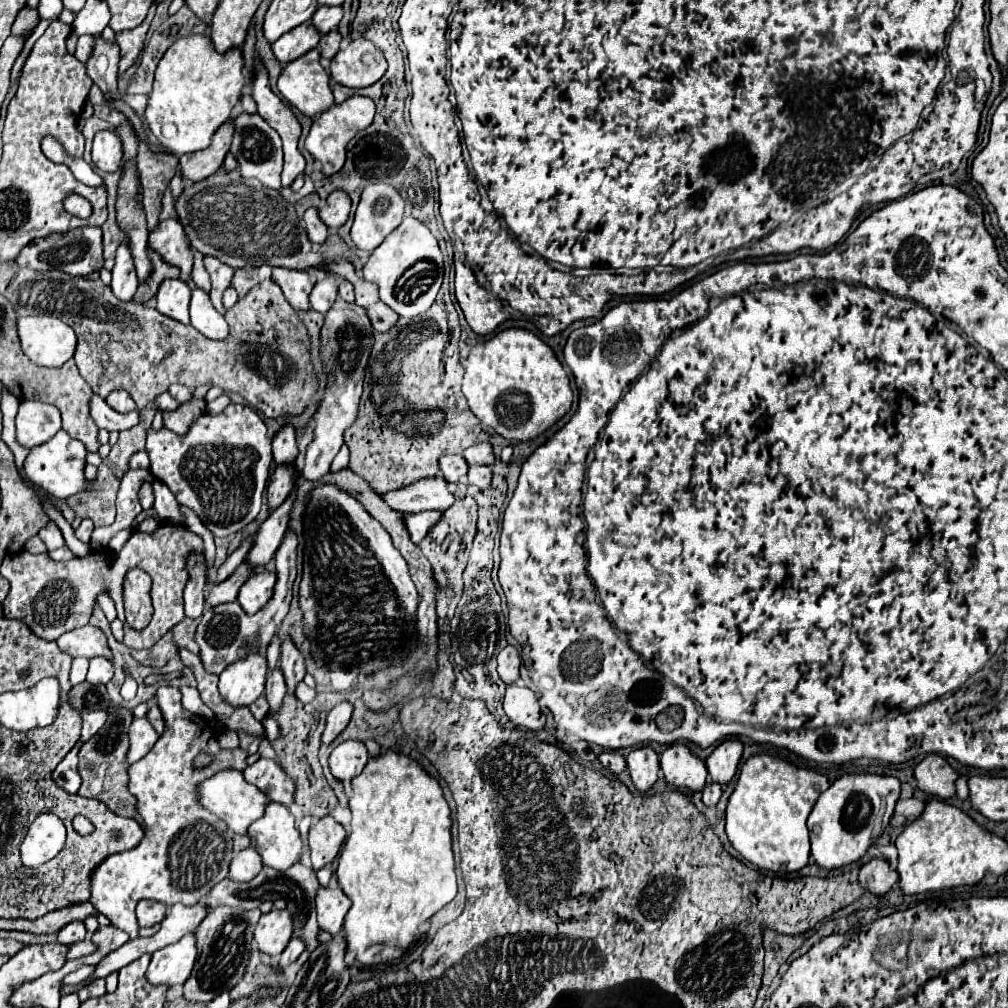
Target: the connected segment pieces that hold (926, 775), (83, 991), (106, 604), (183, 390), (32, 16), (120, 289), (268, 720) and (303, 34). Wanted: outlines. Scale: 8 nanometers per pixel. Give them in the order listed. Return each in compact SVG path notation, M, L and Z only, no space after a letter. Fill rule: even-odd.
M927 755L915 767L913 775L917 781L917 789L931 797L949 799L955 793L957 773L941 755Z
M95 979L95 981L83 985L83 987L77 991L77 995L79 995L81 1001L87 1001L89 997L99 997L99 995L105 995L105 993L107 993L107 989L105 989L105 979Z
M104 592L98 596L97 602L107 617L107 620L109 623L111 623L117 617L113 600L108 596L107 593Z
M171 385L171 387L169 387L169 393L171 393L171 397L173 397L175 401L179 401L179 403L191 401L191 391L189 391L187 387L183 387L183 385Z
M25 7L25 9L17 15L17 19L15 19L15 23L13 23L13 27L11 27L11 35L13 35L13 37L27 37L29 33L35 31L37 25L39 25L39 13L37 13L37 9Z
M125 239L115 255L115 267L113 267L113 279L111 279L111 291L121 301L131 301L133 293L137 289L137 275L133 271L133 253L129 251L129 241Z
M265 717L265 719L263 719L263 725L265 725L267 739L269 739L269 741L277 741L281 729L279 729L279 723L275 721L275 717Z
M305 21L301 23L299 27L291 29L289 33L281 35L271 47L273 47L273 53L275 57L281 61L281 63L289 63L301 55L305 55L307 51L311 51L313 47L317 47L321 35L319 31L311 25L311 21Z

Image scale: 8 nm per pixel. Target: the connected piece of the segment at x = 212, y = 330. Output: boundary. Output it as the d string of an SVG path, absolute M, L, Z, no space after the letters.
M195 287L191 291L189 315L191 315L191 325L197 331L203 331L203 335L207 335L211 339L227 337L227 323L225 323L223 315L213 307L207 291L203 291L201 287Z

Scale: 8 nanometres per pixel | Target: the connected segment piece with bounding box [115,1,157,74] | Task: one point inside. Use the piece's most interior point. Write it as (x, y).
(131, 42)

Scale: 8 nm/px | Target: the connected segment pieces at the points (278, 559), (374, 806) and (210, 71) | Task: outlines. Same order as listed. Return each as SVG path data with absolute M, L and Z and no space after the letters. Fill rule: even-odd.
M291 531L285 533L285 539L275 553L275 563L277 563L275 593L273 593L271 601L259 613L247 615L237 601L211 607L203 613L201 623L197 627L197 633L195 633L195 643L199 645L199 651L201 651L199 655L201 655L205 671L219 675L225 667L229 667L229 663L235 663L241 657L267 651L269 643L273 641L273 637L281 625L281 621L289 613L291 587L293 587L293 581L297 575L297 569L295 569L295 565L297 565L297 537Z
M395 751L371 759L363 773L351 781L351 787L351 833L339 855L337 879L345 895L351 899L351 909L343 923L347 953L355 953L355 961L369 967L381 961L381 951L387 949L387 945L407 951L421 937L421 925L457 895L451 819L439 783L427 775L417 761Z
M205 35L179 39L157 65L155 85L145 109L147 127L169 153L183 155L205 149L213 133L231 117L243 85L243 55L239 49L217 53Z

